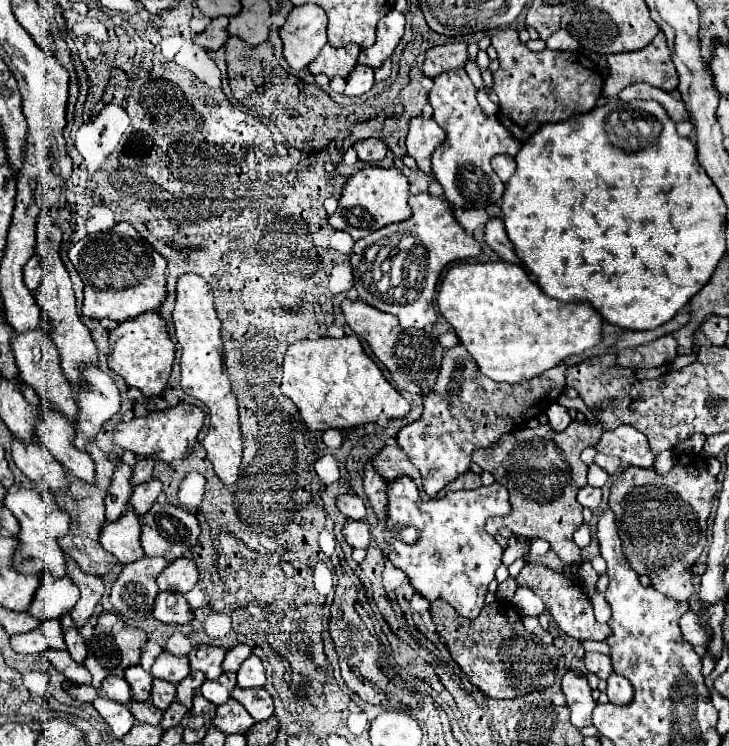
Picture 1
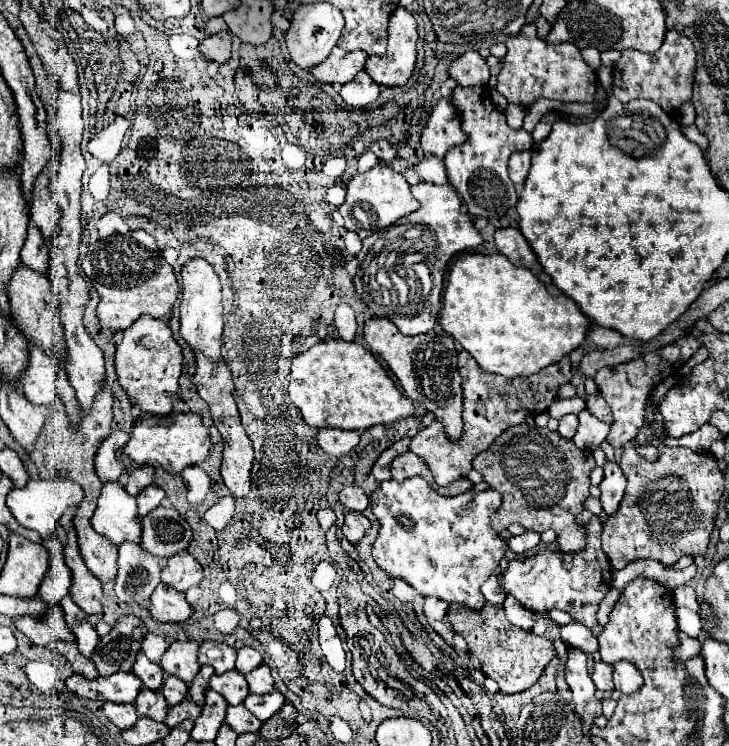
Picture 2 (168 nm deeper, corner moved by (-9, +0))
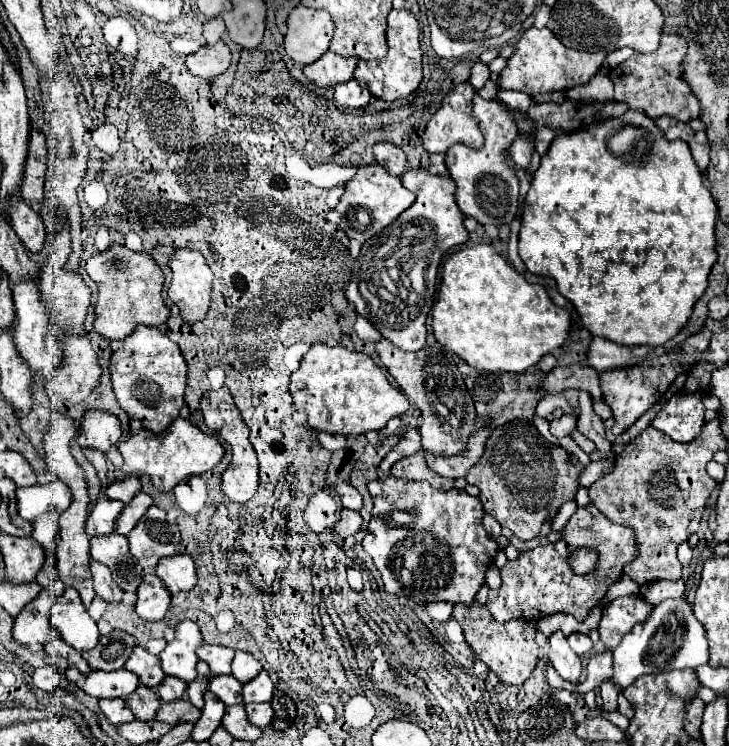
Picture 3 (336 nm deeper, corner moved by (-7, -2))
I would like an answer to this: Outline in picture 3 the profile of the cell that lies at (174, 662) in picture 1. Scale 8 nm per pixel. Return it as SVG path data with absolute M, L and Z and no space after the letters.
M183 620L175 626L175 638L165 646L165 650L159 654L161 668L169 676L177 676L185 682L195 680L197 676L197 654L195 650L203 644L203 636L199 632L199 626L191 620Z

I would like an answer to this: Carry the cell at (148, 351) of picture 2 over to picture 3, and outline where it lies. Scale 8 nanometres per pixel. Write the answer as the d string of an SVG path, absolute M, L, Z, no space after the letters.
M137 326L133 334L121 342L119 350L113 352L109 372L119 406L131 420L139 420L143 428L161 434L179 416L187 386L187 364L179 346L161 330Z

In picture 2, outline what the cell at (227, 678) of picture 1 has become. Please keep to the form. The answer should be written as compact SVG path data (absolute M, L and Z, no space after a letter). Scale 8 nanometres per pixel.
M231 670L231 672L225 672L225 676L211 676L211 682L209 686L219 692L227 704L231 706L237 706L245 700L245 696L249 694L249 686L247 686L247 680L243 674L239 674L237 670Z

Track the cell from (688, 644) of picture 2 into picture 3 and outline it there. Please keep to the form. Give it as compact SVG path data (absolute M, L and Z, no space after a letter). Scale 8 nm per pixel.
M669 598L657 604L649 618L639 622L631 632L625 634L621 644L613 650L613 680L621 686L627 688L633 684L639 676L643 674L655 674L655 672L665 672L673 668L697 668L701 664L709 662L709 646L705 638L703 624L695 618L691 604L687 598Z

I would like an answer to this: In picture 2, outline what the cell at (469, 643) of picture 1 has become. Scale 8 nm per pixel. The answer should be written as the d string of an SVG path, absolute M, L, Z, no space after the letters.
M451 604L447 612L453 630L461 634L469 646L469 654L479 660L479 668L487 678L499 684L501 694L517 694L533 686L547 664L555 658L555 646L545 636L535 636L519 626L511 626L505 618L501 604L485 604L479 612L465 608L463 604Z

